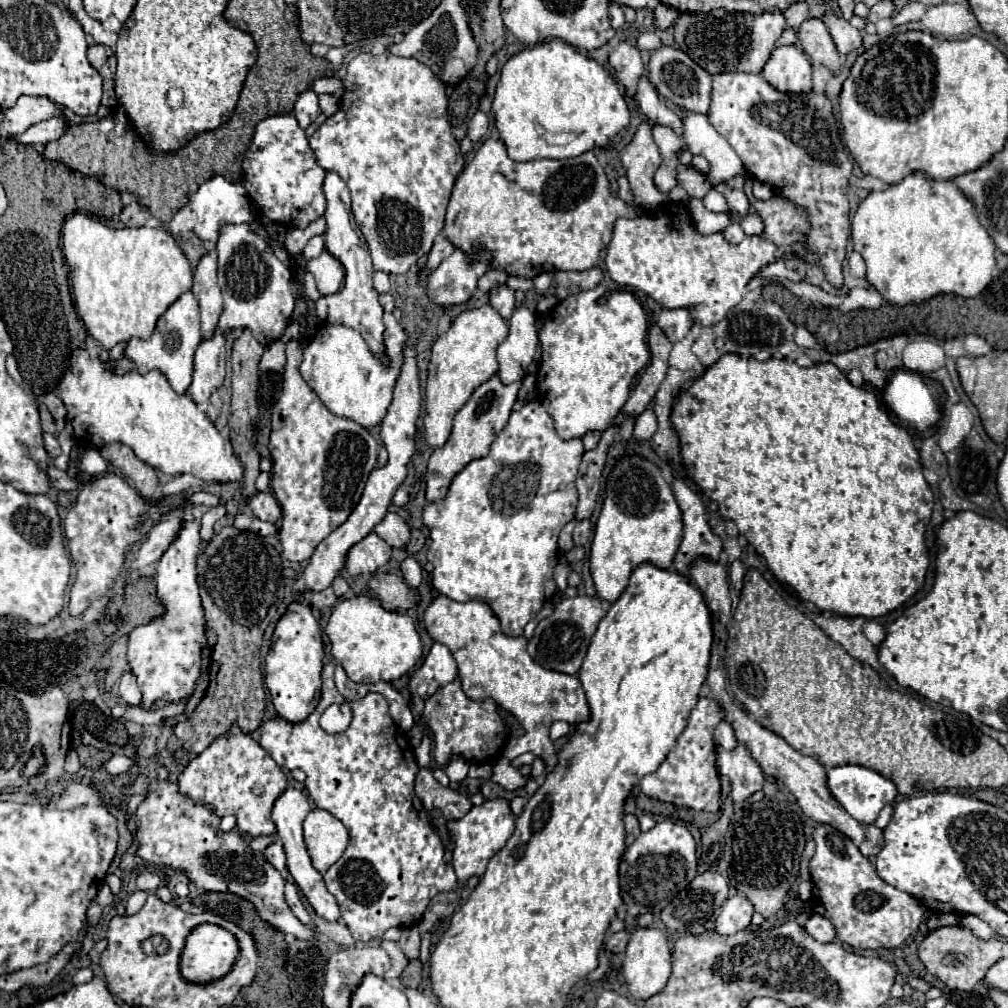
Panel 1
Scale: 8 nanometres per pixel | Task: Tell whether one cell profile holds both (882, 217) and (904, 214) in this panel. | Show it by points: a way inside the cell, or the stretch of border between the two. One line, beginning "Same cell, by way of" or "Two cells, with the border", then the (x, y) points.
Same cell, by way of (893, 219)

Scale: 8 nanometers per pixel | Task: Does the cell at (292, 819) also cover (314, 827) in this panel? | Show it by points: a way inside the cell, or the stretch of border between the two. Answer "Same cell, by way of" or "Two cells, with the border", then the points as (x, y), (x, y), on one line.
Two cells, with the border (312, 810), (303, 822), (305, 844), (307, 845), (313, 866), (323, 875)

